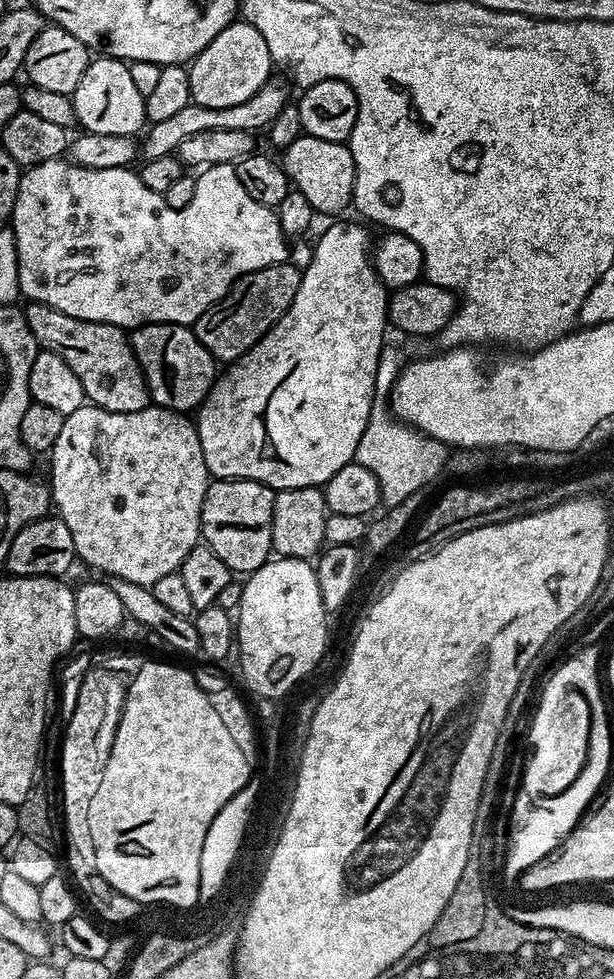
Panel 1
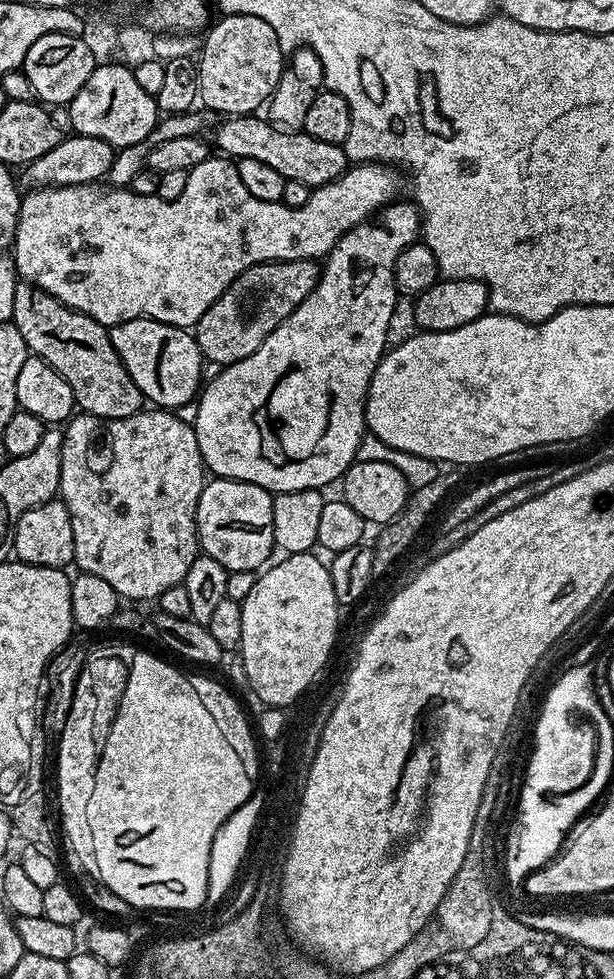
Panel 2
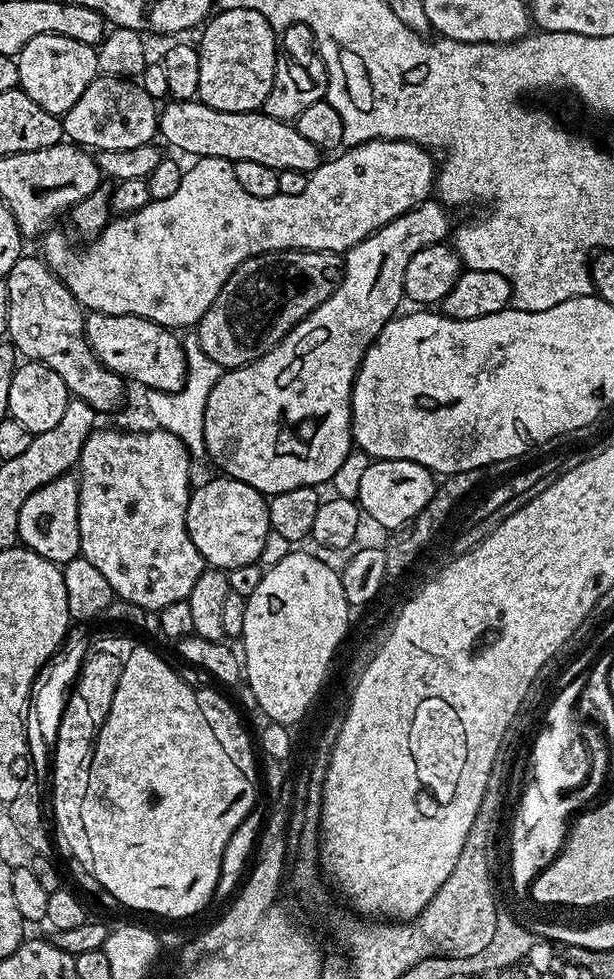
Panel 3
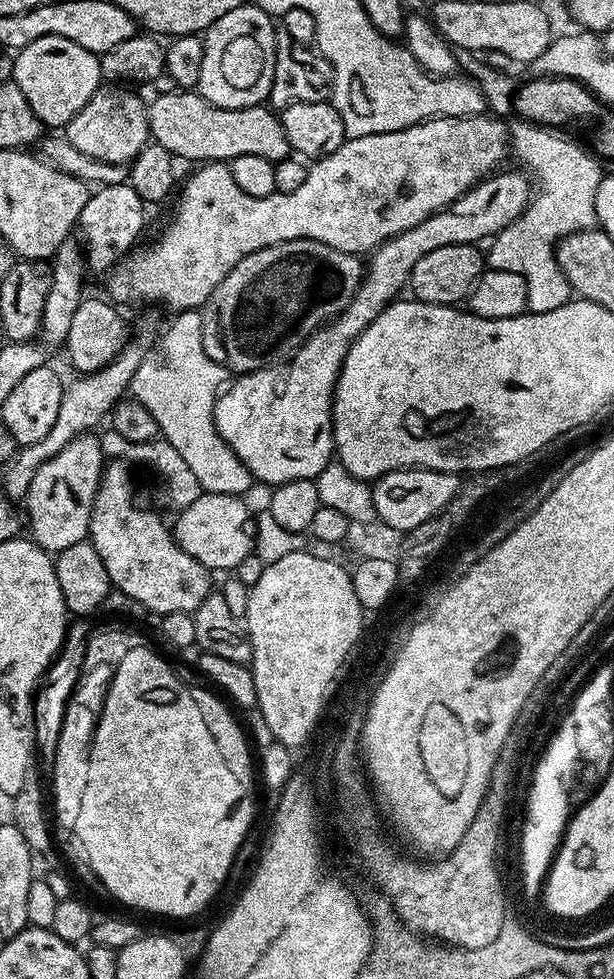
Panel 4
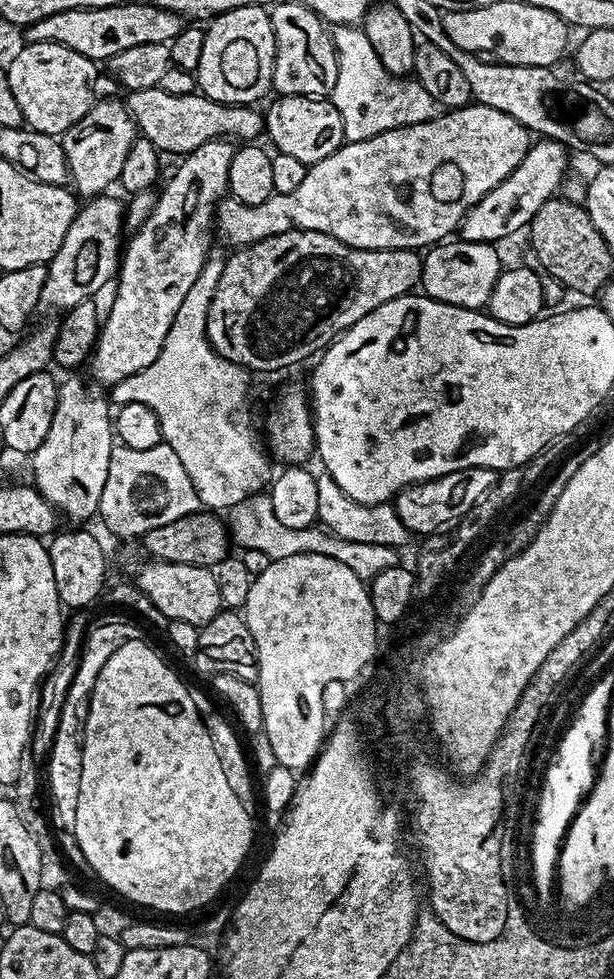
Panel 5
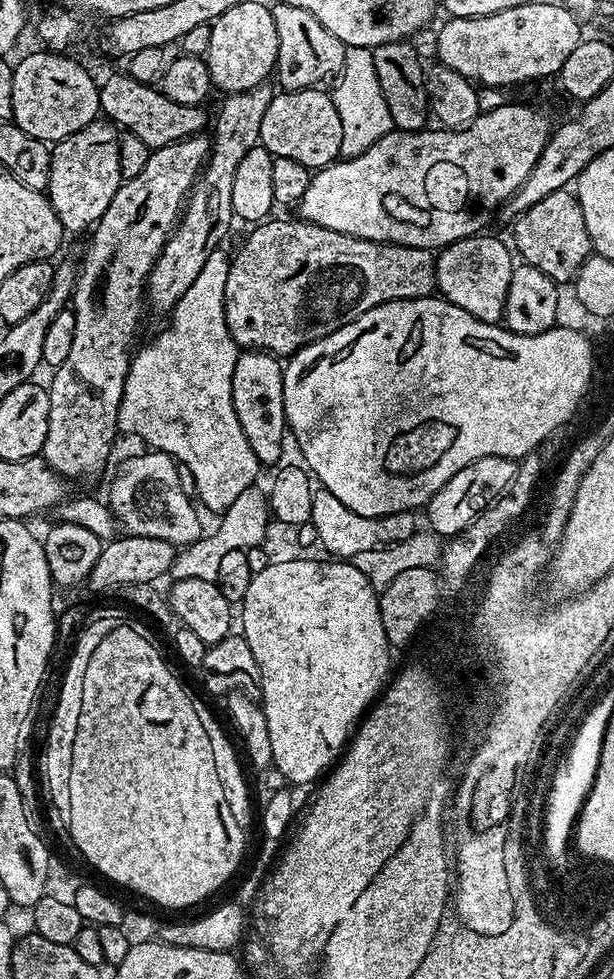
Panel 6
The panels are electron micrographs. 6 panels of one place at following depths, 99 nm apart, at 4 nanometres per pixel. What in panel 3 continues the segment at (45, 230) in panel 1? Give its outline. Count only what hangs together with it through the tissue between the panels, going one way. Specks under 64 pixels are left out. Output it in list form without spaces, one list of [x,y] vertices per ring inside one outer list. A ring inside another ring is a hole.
[[[367,140],[365,144],[353,144],[344,151],[336,154],[341,154],[341,156],[336,156],[333,160],[325,159],[320,167],[309,175],[308,185],[306,190],[302,190],[302,194],[294,194],[293,196],[278,195],[270,198],[254,198],[254,194],[248,193],[238,183],[238,178],[234,174],[233,161],[226,158],[201,156],[193,163],[196,164],[193,168],[190,168],[190,166],[184,168],[182,186],[178,186],[178,190],[174,190],[174,194],[170,194],[170,198],[152,199],[149,204],[142,206],[142,210],[120,214],[109,219],[107,226],[101,230],[100,235],[91,241],[92,249],[89,252],[84,252],[79,256],[72,249],[71,242],[62,233],[56,232],[57,230],[49,230],[42,237],[42,243],[44,243],[42,258],[52,267],[52,271],[60,277],[62,283],[71,290],[81,308],[88,312],[130,314],[138,318],[146,318],[150,322],[162,325],[164,328],[181,330],[180,328],[190,327],[188,329],[191,329],[193,326],[199,325],[200,320],[206,314],[206,310],[210,310],[214,298],[218,298],[218,294],[222,290],[222,286],[226,286],[230,274],[234,274],[234,270],[238,270],[238,266],[242,266],[242,262],[246,262],[251,256],[261,256],[267,252],[289,252],[290,250],[314,250],[315,252],[338,252],[343,254],[358,242],[365,240],[370,234],[374,234],[382,226],[394,222],[394,218],[406,214],[411,208],[416,208],[423,200],[429,199],[433,195],[438,168],[434,163],[433,153],[429,149],[423,148],[421,144],[415,144],[409,140]]]

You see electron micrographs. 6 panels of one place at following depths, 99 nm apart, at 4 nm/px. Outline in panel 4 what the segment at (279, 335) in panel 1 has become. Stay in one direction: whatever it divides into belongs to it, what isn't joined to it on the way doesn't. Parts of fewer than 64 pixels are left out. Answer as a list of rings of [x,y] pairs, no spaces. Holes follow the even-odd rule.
[[[497,171],[487,178],[466,190],[449,207],[436,212],[430,218],[418,222],[410,230],[390,238],[385,244],[371,253],[366,264],[364,281],[358,286],[354,298],[333,320],[317,328],[304,344],[291,357],[271,368],[259,368],[257,372],[245,372],[237,375],[236,380],[227,385],[217,395],[216,405],[212,413],[216,423],[216,433],[234,450],[234,454],[250,470],[253,481],[260,480],[267,486],[285,484],[295,480],[315,480],[326,466],[333,463],[336,443],[332,437],[332,396],[336,393],[336,380],[342,370],[342,362],[350,350],[350,346],[386,310],[393,300],[405,291],[406,285],[411,281],[414,262],[422,258],[422,254],[430,254],[430,250],[438,250],[438,246],[451,244],[479,245],[480,240],[487,241],[495,238],[506,226],[513,224],[522,213],[527,210],[534,195],[533,185],[523,171],[516,172]]]

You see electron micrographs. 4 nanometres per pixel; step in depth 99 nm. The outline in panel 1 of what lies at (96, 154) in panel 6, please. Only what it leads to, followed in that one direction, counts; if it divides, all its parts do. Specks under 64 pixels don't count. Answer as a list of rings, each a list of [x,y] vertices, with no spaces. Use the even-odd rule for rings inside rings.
[[[101,55],[99,59],[93,59],[89,63],[78,86],[72,91],[72,105],[77,125],[83,131],[94,134],[136,136],[143,133],[148,120],[144,96],[138,94],[134,82],[130,79],[128,64],[116,59],[115,56]]]

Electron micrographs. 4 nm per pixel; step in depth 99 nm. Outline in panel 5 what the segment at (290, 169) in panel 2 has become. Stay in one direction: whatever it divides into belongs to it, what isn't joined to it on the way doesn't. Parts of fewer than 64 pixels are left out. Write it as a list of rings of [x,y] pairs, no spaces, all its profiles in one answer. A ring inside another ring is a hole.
[[[155,87],[129,91],[126,96],[126,103],[128,113],[132,115],[132,121],[136,124],[139,135],[145,140],[154,142],[154,146],[164,154],[168,154],[168,152],[187,154],[198,150],[198,146],[202,146],[202,142],[207,140],[231,138],[236,142],[252,142],[257,139],[256,135],[261,135],[264,126],[263,115],[259,111],[256,113],[255,107],[242,104],[219,104],[203,94],[175,96],[174,94],[166,94],[166,90],[162,90],[160,87]]]

